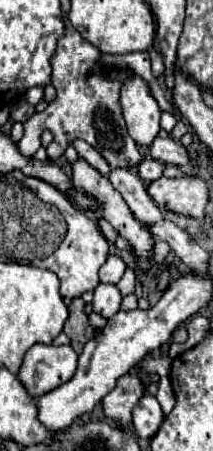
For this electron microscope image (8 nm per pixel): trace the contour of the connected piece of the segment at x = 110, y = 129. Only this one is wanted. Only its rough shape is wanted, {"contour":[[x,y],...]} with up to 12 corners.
{"contour":[[66,23],[52,59],[56,101],[24,123],[24,157],[58,161],[84,139],[112,169],[142,163],[120,83]]}

